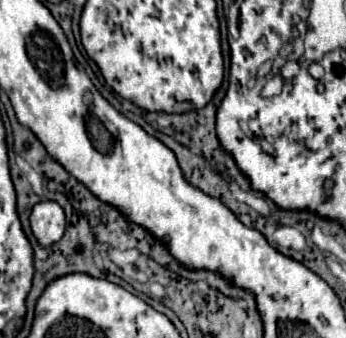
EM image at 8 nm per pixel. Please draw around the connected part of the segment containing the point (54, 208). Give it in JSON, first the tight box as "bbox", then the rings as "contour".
{"bbox":[31,201,65,247],"contour":[[[41,201],[31,211],[31,229],[43,247],[58,242],[65,231],[65,213],[53,201]]]}

